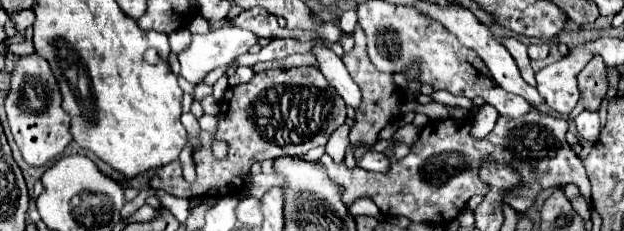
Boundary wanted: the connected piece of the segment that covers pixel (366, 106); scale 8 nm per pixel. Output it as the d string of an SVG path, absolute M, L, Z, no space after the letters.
M359 26L353 32L355 38L355 48L351 52L347 52L343 56L343 64L347 66L351 78L357 82L357 86L361 88L363 94L363 102L361 108L355 114L355 124L349 132L349 140L353 146L359 144L371 144L377 142L377 134L381 128L385 128L391 120L399 118L399 106L401 106L401 96L393 84L393 74L383 74L379 70L375 70L375 66L371 64L371 60L367 58L367 50L365 50L365 34L359 30Z

